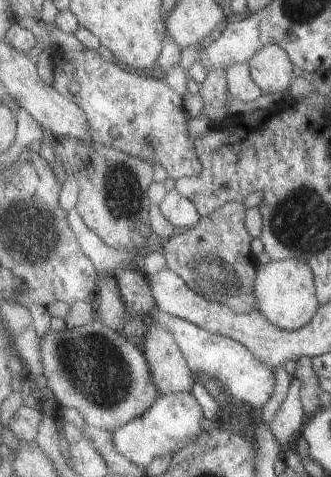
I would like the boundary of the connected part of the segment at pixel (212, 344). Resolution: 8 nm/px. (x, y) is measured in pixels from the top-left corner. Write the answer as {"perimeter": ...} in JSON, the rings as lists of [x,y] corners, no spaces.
{"perimeter":[[[156,307],[145,320],[146,326],[162,324],[174,335],[181,352],[185,355],[196,377],[208,374],[225,385],[225,390],[233,395],[233,399],[243,402],[254,414],[257,414],[272,397],[276,387],[276,370],[265,363],[242,342],[220,334],[212,333],[194,322],[173,316]]]}

